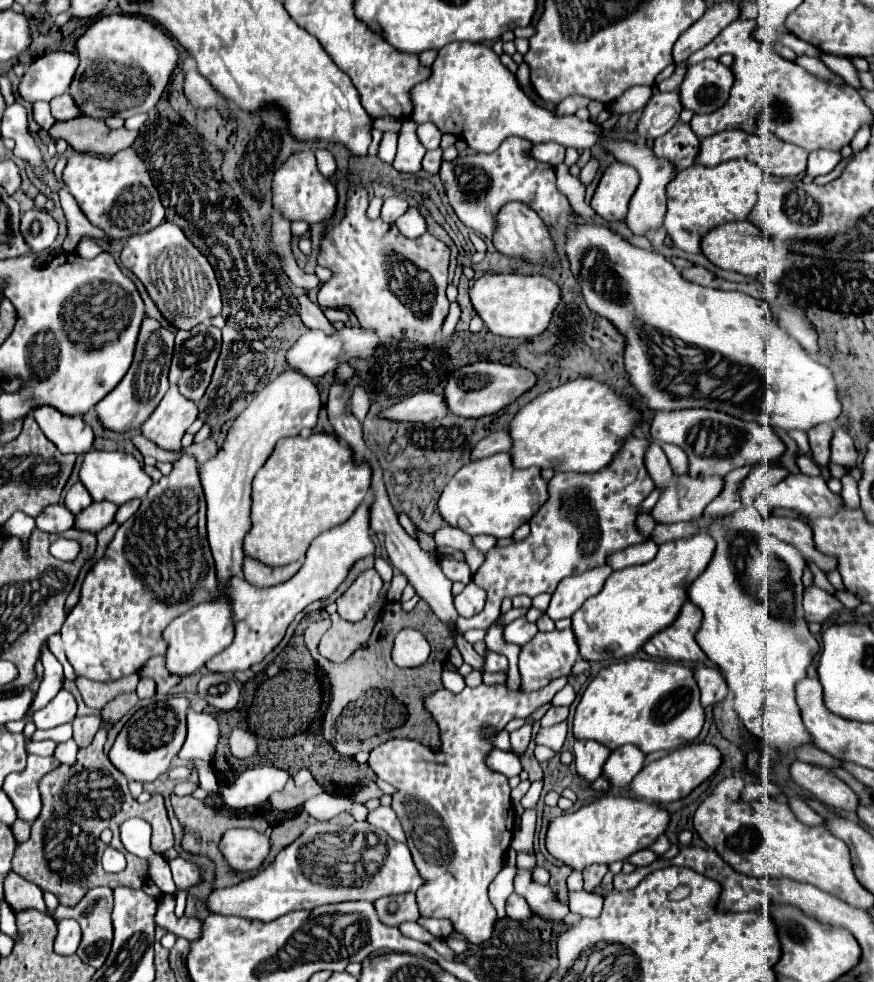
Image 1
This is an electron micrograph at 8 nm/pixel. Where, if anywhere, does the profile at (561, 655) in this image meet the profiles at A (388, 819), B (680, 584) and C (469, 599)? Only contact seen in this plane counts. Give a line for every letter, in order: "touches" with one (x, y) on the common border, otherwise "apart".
A: apart
B: touches (575, 642)
C: apart

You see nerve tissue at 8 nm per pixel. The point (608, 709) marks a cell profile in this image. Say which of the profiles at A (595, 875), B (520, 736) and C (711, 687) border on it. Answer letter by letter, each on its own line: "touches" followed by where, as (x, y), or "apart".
A: apart
B: apart
C: touches (697, 686)

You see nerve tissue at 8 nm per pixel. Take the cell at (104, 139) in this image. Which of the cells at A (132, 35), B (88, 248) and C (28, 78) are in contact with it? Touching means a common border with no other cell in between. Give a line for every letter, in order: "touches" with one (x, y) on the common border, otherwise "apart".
A: touches (92, 117)
B: apart
C: apart

